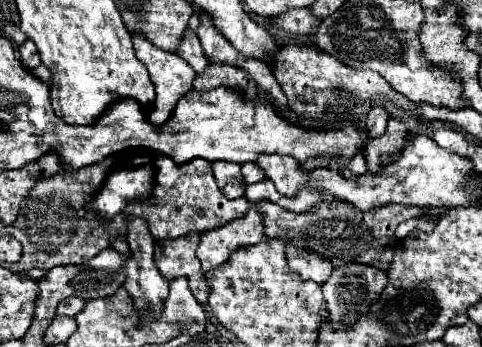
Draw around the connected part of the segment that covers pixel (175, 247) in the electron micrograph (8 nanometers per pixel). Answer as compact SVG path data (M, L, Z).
M190 233L190 237L158 241L154 251L154 261L166 279L176 279L182 275L188 277L190 289L198 299L198 303L206 303L210 295L210 285L206 285L204 271L200 269L196 257L200 235L202 233Z

